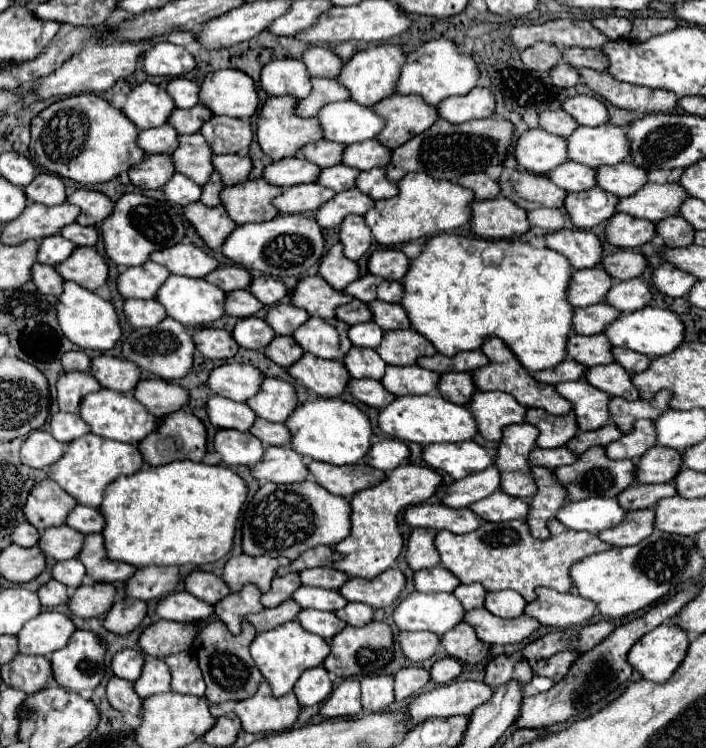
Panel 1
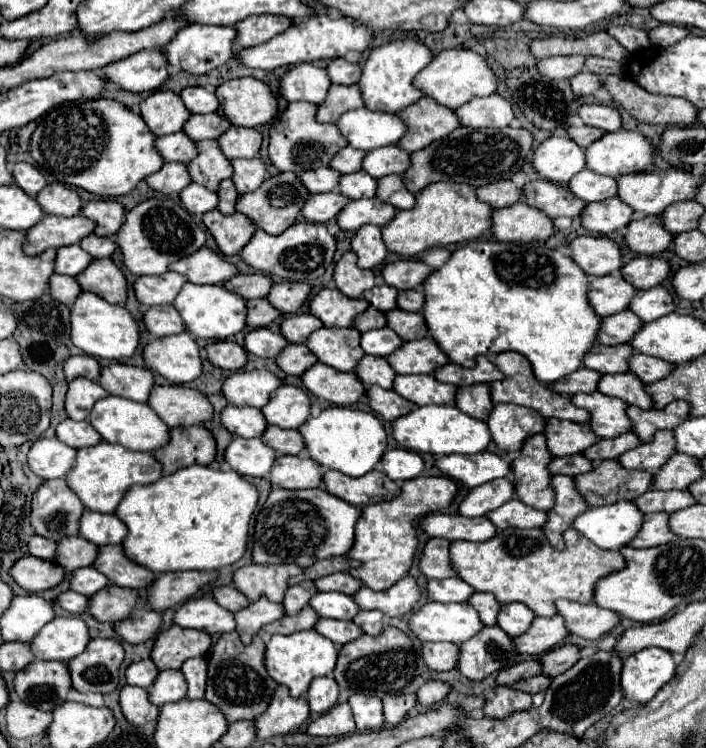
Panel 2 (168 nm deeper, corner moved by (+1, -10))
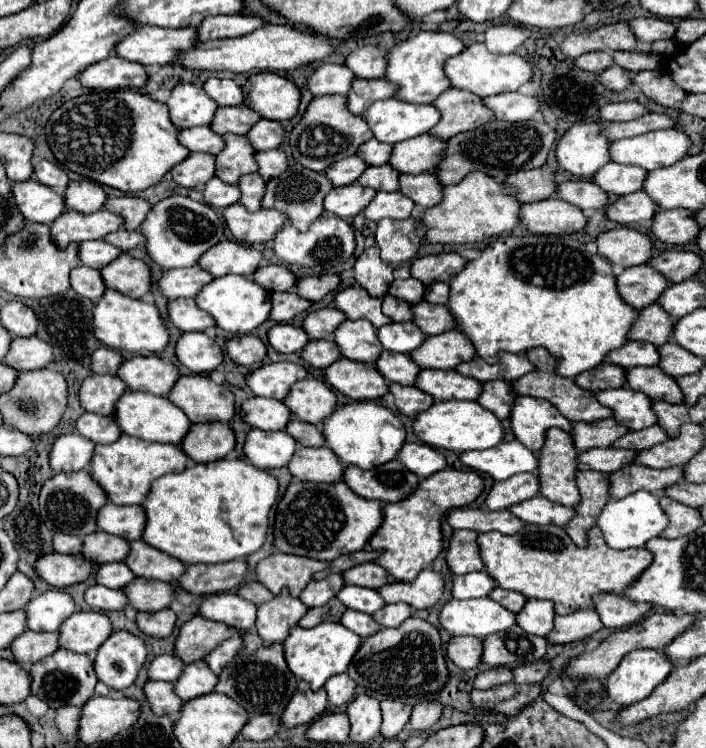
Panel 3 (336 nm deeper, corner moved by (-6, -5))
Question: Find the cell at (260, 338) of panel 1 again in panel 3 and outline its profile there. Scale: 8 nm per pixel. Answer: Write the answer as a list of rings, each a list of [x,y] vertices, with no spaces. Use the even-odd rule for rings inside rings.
[[[278,323],[268,331],[268,343],[278,353],[298,353],[306,343],[308,335],[302,327],[294,327],[290,323]]]

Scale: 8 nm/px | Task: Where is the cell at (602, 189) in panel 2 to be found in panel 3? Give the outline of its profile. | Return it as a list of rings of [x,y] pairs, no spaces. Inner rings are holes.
[[[610,161],[608,165],[600,167],[600,171],[596,171],[592,181],[600,185],[600,189],[606,189],[610,197],[620,197],[620,195],[640,191],[644,175],[646,175],[646,169]]]

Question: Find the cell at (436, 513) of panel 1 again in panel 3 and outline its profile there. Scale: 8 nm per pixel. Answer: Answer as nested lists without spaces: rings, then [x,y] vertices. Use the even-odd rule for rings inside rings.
[[[470,507],[452,509],[446,521],[452,529],[472,529],[476,533],[500,531],[504,535],[512,535],[520,531],[524,525],[510,511],[488,511],[488,509],[470,509]]]

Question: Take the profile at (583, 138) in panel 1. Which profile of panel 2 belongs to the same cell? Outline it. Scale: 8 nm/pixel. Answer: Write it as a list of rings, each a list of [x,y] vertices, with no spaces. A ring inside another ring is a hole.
[[[611,132],[587,148],[587,168],[613,178],[645,172],[653,166],[653,148],[655,146],[641,132]]]

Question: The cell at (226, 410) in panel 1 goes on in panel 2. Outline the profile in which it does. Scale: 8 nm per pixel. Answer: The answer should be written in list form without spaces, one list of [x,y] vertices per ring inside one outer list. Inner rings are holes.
[[[227,406],[221,412],[221,420],[223,426],[237,436],[243,438],[253,438],[249,434],[263,434],[267,428],[267,420],[261,414],[259,408],[251,408],[251,406]]]

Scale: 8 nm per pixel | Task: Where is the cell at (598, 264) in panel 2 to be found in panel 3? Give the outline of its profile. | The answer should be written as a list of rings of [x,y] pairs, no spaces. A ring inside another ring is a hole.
[[[616,227],[612,231],[600,233],[596,237],[600,257],[608,259],[614,267],[626,269],[634,265],[644,265],[650,259],[652,243],[646,235],[636,229]]]

